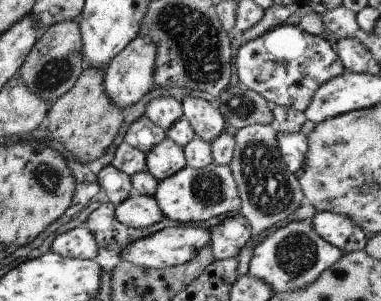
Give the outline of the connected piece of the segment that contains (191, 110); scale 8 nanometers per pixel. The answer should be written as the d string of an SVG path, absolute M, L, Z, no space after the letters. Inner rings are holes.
M189 94L180 100L182 117L188 121L193 133L204 142L212 142L225 129L224 119L208 101L196 94Z

